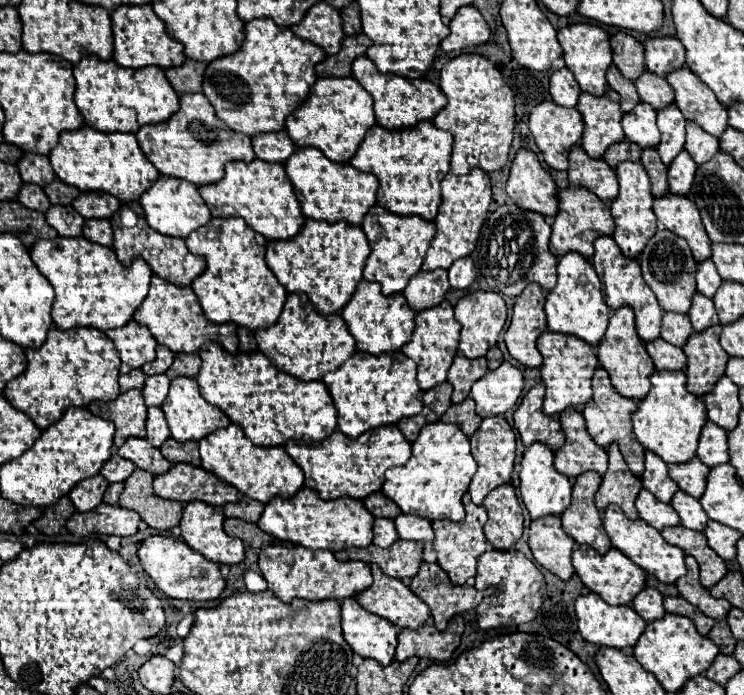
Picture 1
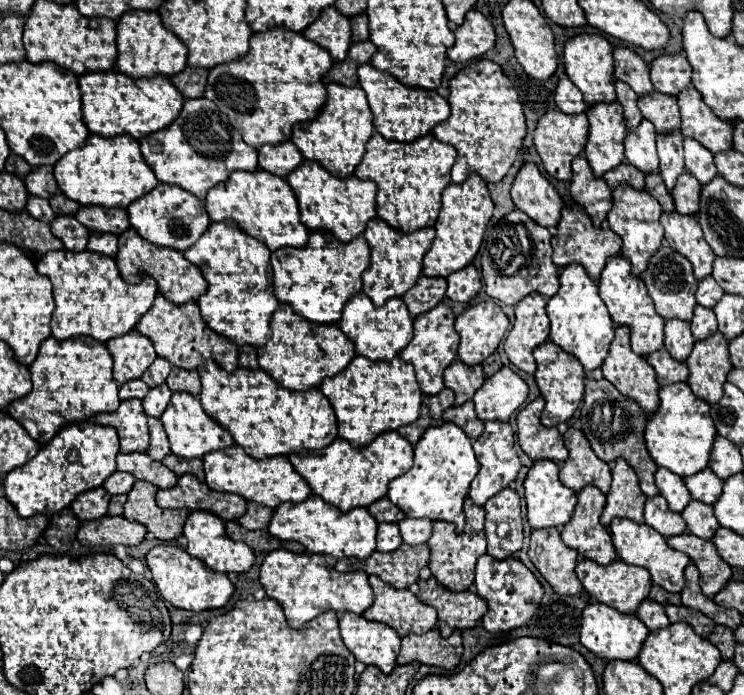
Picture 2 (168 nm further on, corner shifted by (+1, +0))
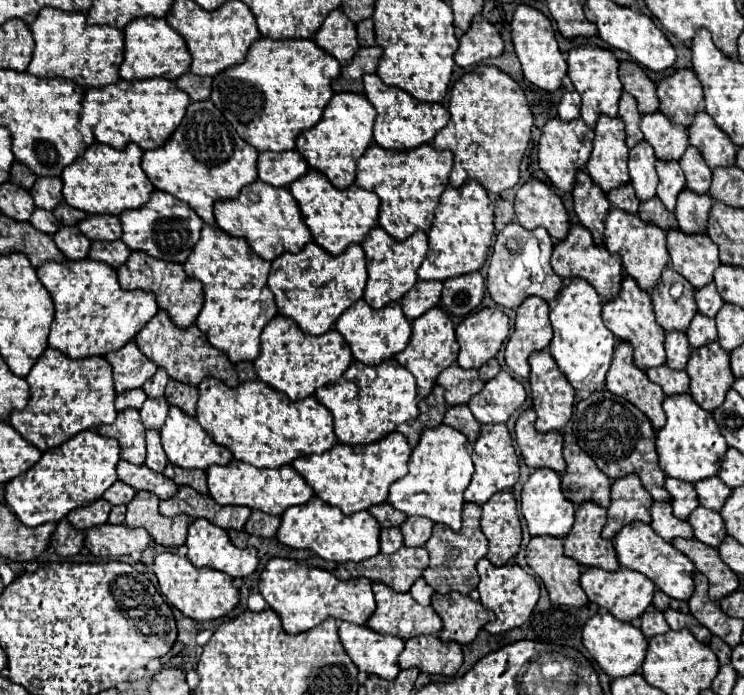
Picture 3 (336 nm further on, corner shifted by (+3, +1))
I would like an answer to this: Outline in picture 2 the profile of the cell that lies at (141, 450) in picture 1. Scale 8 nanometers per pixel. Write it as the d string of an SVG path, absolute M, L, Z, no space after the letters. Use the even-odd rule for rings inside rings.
M119 454L117 456L117 470L133 474L137 480L145 480L155 484L157 488L173 488L177 484L177 476L165 468L165 464L151 460L147 454Z

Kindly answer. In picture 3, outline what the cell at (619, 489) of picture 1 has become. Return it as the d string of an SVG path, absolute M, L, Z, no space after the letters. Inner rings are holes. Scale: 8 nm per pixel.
M629 473L625 477L615 479L611 485L611 505L609 505L607 523L603 527L603 537L613 539L615 533L623 525L629 525L631 521L651 523L651 517L649 517L651 503L653 499L645 491L637 475Z

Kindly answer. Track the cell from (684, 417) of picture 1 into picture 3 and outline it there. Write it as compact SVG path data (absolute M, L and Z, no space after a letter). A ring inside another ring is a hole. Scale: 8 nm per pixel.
M669 395L663 401L663 409L667 415L667 423L655 435L655 447L659 455L659 467L667 477L683 479L689 483L697 483L701 479L717 475L723 455L727 451L727 443L719 433L719 427L713 415L701 409L693 397L687 395Z

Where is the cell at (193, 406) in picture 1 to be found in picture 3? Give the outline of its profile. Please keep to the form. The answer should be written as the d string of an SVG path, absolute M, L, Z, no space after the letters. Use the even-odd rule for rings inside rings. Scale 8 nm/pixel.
M169 407L169 415L165 419L165 425L161 427L161 445L167 453L167 459L173 465L185 467L185 469L207 469L211 465L227 465L229 459L233 459L231 451L227 451L227 447L221 447L219 443L215 443L205 429L197 423L195 417L185 415L185 411L181 411L179 407Z

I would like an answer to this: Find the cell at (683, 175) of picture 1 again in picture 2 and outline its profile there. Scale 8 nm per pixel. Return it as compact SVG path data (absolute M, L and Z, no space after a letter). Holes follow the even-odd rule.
M683 172L673 192L675 210L679 214L697 214L699 212L699 192L701 192L701 184L689 172Z

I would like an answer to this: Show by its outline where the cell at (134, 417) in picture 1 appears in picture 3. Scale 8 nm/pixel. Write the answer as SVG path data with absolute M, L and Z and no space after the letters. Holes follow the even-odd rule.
M137 409L121 411L115 423L101 425L97 433L105 437L115 437L121 445L121 457L129 463L145 463L145 427Z

